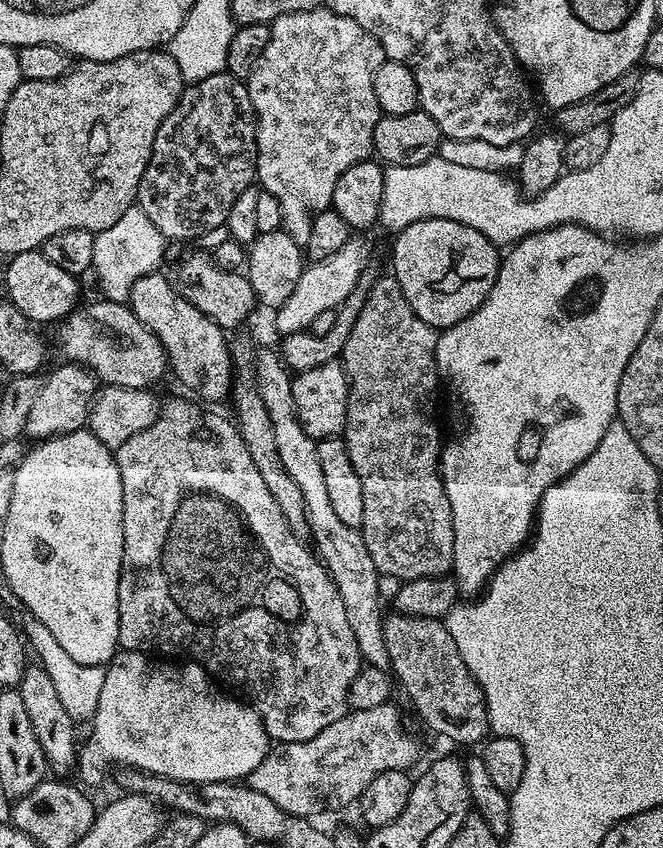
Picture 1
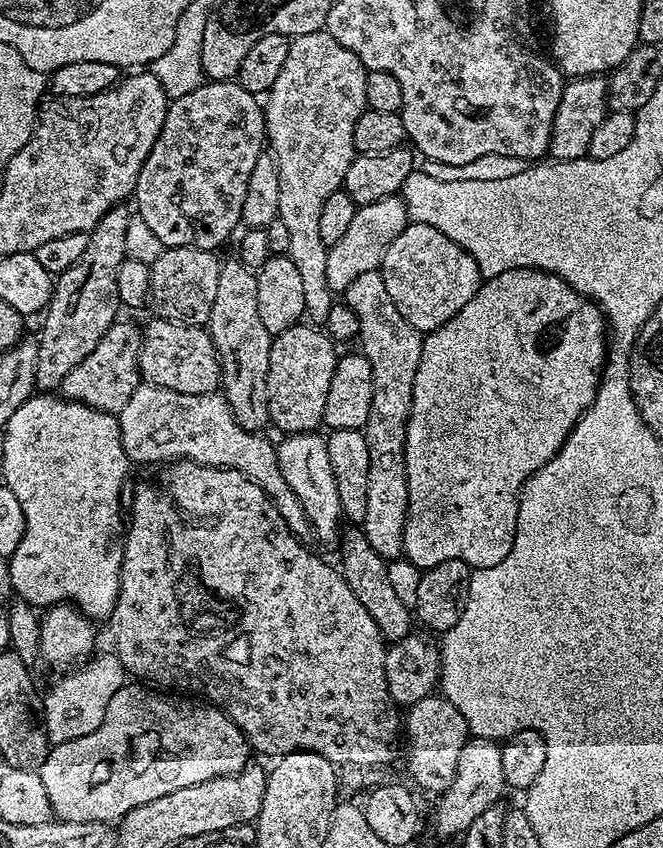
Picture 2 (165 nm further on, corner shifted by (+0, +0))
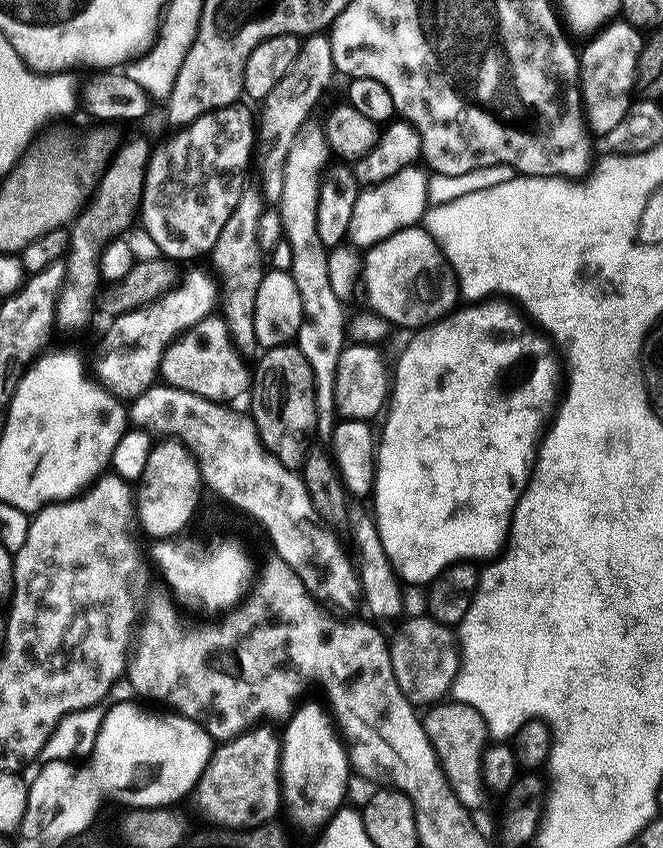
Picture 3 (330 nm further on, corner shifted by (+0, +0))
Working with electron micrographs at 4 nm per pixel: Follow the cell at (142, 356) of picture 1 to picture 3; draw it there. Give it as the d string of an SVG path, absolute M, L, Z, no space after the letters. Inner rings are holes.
M213 314L202 318L202 322L183 332L170 345L160 363L159 375L171 388L190 390L190 394L198 394L207 400L236 400L252 386L250 364L244 361L244 356L245 353L232 340L223 315Z

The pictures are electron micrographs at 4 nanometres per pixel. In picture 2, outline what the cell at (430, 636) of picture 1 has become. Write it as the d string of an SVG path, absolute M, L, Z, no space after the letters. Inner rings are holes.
M363 534L346 538L344 536L339 541L339 546L340 564L338 563L338 571L344 577L346 586L350 586L350 590L358 598L358 602L362 602L362 606L366 606L370 618L374 618L374 622L385 641L395 642L409 635L413 631L414 616L409 605L404 604L402 598L398 598L398 594L394 594L394 586L390 586L388 564L384 557L378 555L368 545L368 540Z

